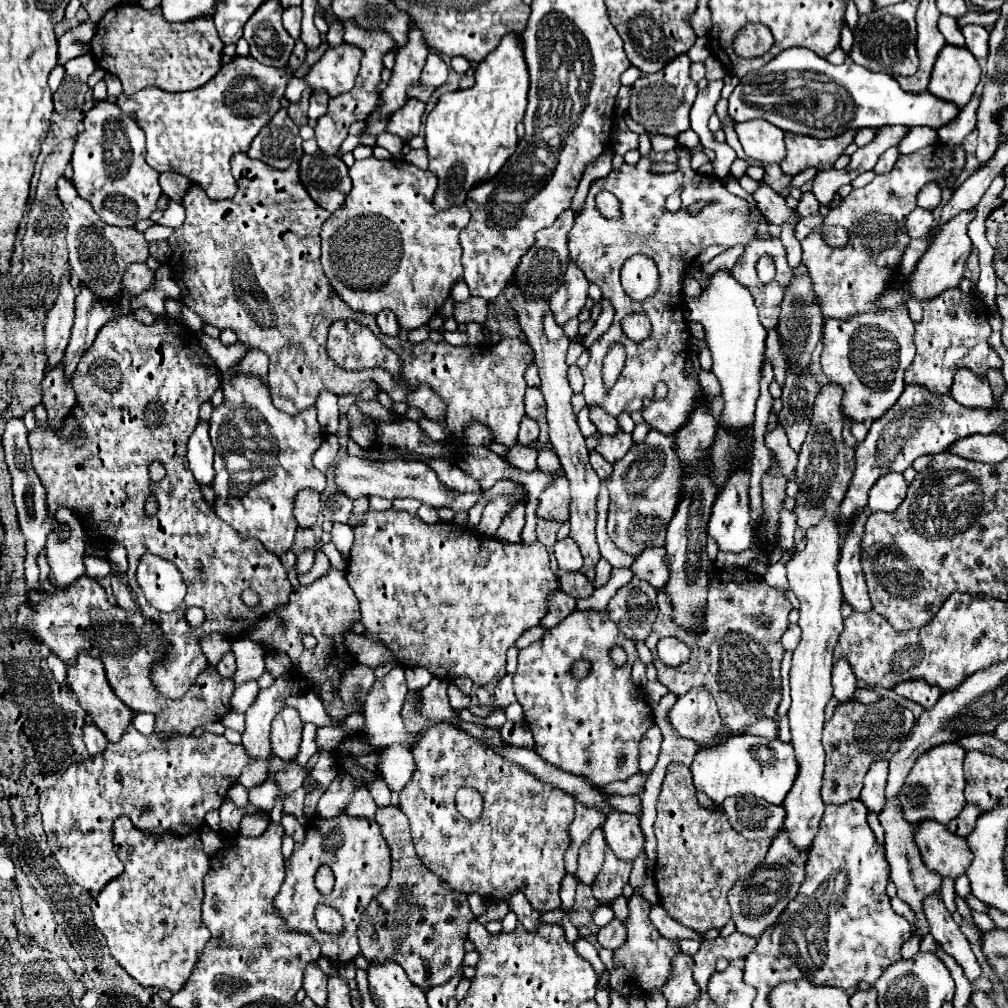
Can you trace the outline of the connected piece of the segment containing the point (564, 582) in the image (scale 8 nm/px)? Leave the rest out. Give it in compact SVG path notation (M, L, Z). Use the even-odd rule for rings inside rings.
M558 569L558 579L560 579L560 589L572 595L574 599L586 599L594 593L594 583L580 571L560 571Z

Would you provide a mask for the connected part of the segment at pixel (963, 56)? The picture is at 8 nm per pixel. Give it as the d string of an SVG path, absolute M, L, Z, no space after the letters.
M946 45L936 57L928 91L938 99L948 99L956 107L964 107L980 81L980 65L964 47Z

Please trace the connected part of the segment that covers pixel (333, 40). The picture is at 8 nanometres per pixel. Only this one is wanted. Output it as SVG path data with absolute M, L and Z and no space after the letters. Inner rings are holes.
M334 19L332 23L328 23L328 45L330 47L338 47L340 43L344 43L342 29L344 29L344 25L338 19Z

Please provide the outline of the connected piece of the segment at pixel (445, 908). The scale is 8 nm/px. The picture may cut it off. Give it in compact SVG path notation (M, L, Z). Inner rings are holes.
M388 805L388 807L378 807L376 811L376 823L382 827L382 835L388 841L388 847L392 851L392 875L388 887L380 891L380 895L370 903L370 907L364 911L360 927L358 927L358 939L360 939L360 949L362 955L368 961L394 961L402 965L406 975L410 977L412 983L416 983L420 989L428 991L430 987L444 985L452 975L462 965L462 959L466 955L464 941L468 939L468 923L474 919L466 895L452 891L448 883L444 883L438 875L432 875L428 867L424 867L422 859L416 855L412 837L410 837L410 821L408 817L400 811L400 807Z

